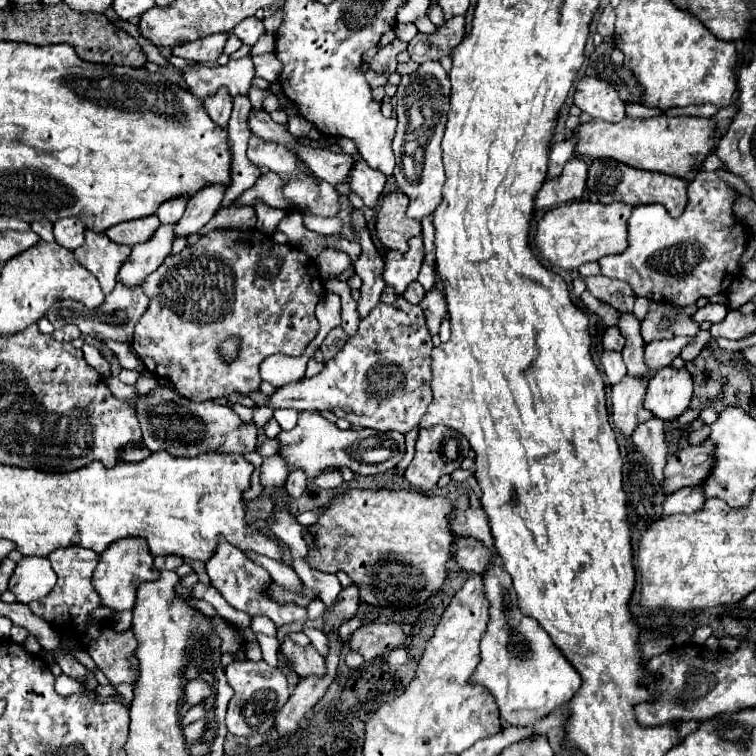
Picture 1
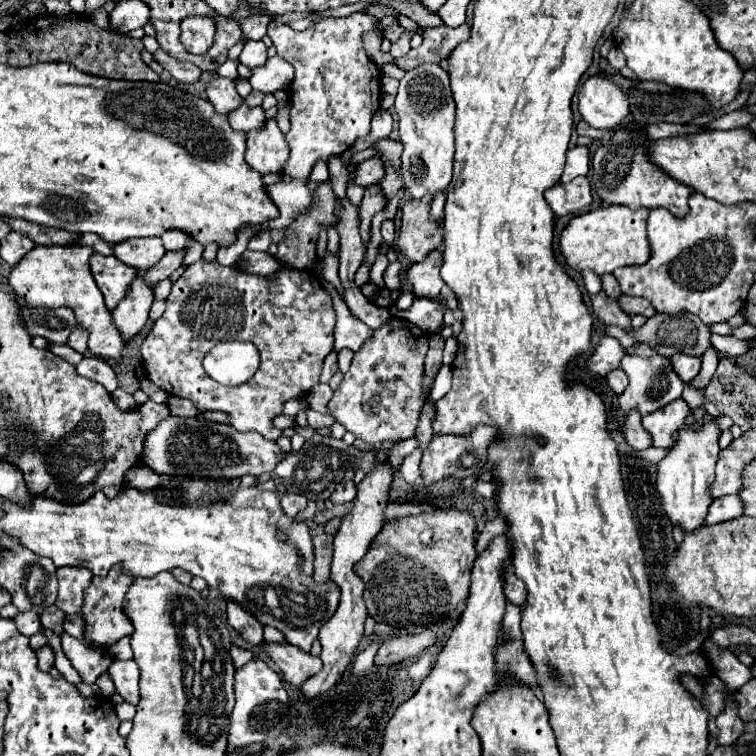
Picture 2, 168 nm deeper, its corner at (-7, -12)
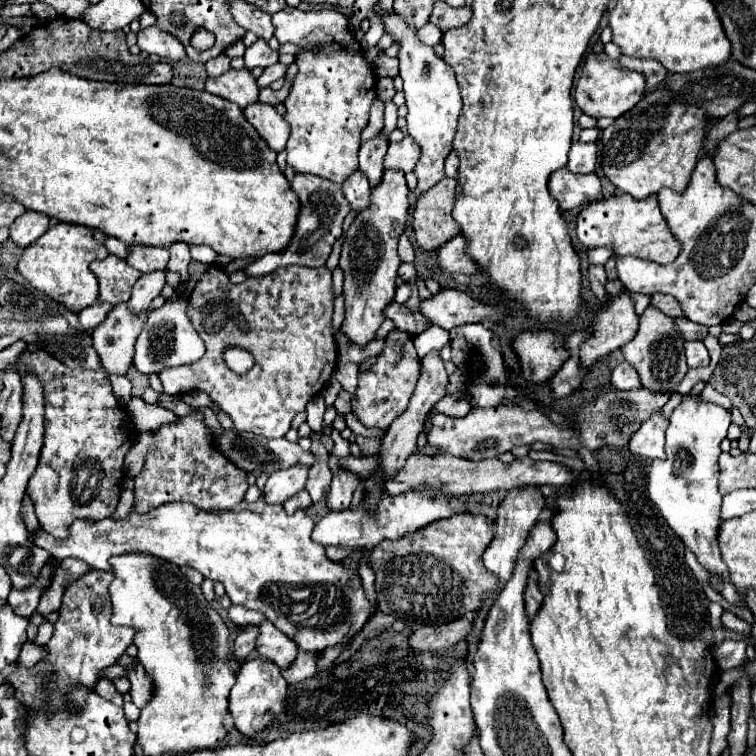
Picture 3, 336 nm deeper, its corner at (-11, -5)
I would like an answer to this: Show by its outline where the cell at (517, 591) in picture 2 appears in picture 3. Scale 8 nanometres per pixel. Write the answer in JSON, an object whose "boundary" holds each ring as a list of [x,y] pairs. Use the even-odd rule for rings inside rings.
{"boundary":[[[533,571],[533,573],[529,575],[527,589],[525,589],[525,611],[527,611],[527,617],[529,617],[529,619],[535,617],[537,609],[541,607],[541,603],[543,603],[543,595],[541,595],[541,591],[539,591],[539,587],[537,587],[537,575],[535,575],[535,571]]]}

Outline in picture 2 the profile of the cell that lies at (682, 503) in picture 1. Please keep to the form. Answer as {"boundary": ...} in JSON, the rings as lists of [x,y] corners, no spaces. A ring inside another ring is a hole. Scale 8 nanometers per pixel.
{"boundary":[[[737,494],[723,496],[723,498],[713,500],[705,524],[719,524],[719,522],[735,520],[739,516],[743,516],[743,500],[741,500],[741,496],[737,496]]]}

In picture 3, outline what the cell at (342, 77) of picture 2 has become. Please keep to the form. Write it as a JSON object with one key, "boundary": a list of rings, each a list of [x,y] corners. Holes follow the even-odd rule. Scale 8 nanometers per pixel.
{"boundary":[[[285,7],[273,15],[279,43],[317,47],[315,51],[299,51],[295,55],[299,73],[285,99],[285,119],[291,125],[287,165],[291,165],[295,173],[323,175],[335,183],[343,183],[357,169],[359,135],[369,121],[369,109],[377,97],[373,67],[351,33],[349,19],[349,15],[327,7]]]}

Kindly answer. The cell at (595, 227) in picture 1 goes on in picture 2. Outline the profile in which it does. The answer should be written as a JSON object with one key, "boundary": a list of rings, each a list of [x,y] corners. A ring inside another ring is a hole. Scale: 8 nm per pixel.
{"boundary":[[[605,206],[575,216],[561,232],[561,252],[567,264],[579,272],[595,270],[597,274],[613,272],[621,266],[645,264],[651,258],[647,240],[647,208],[631,210],[627,206]]]}

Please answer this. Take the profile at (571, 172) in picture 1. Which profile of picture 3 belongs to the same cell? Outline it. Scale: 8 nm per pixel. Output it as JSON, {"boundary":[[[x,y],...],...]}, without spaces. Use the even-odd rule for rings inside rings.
{"boundary":[[[563,167],[551,175],[549,193],[557,199],[561,211],[567,211],[595,201],[601,195],[601,181],[595,173],[575,175]]]}

